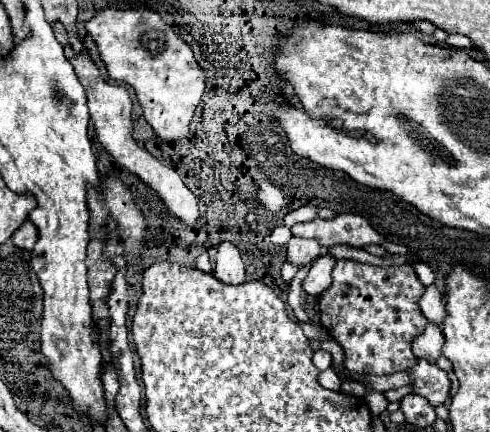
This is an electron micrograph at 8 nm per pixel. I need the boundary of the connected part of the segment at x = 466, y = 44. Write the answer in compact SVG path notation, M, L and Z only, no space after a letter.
M450 34L445 41L450 47L457 49L471 48L473 46L471 40L461 34Z

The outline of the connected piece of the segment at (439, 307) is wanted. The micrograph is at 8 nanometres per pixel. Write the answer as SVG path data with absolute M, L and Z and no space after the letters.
M435 285L427 287L421 301L419 301L419 307L423 309L423 315L433 321L435 325L443 325L445 321L445 305L443 305L443 295L439 293L439 289Z

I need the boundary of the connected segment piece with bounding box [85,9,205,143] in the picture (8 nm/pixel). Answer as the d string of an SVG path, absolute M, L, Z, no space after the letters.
M105 9L97 13L91 21L87 21L85 27L101 51L101 59L107 65L109 77L129 83L135 89L139 105L143 107L145 121L153 127L153 131L169 143L177 139L187 139L191 135L189 123L205 93L205 71L199 67L191 47L173 31L173 27L169 27L159 13L149 9Z

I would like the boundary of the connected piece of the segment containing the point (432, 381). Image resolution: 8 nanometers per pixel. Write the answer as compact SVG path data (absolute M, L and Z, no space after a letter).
M419 361L411 369L411 373L413 373L413 385L417 395L425 397L433 407L447 401L451 381L443 369L439 369L435 363L431 365L429 361Z

